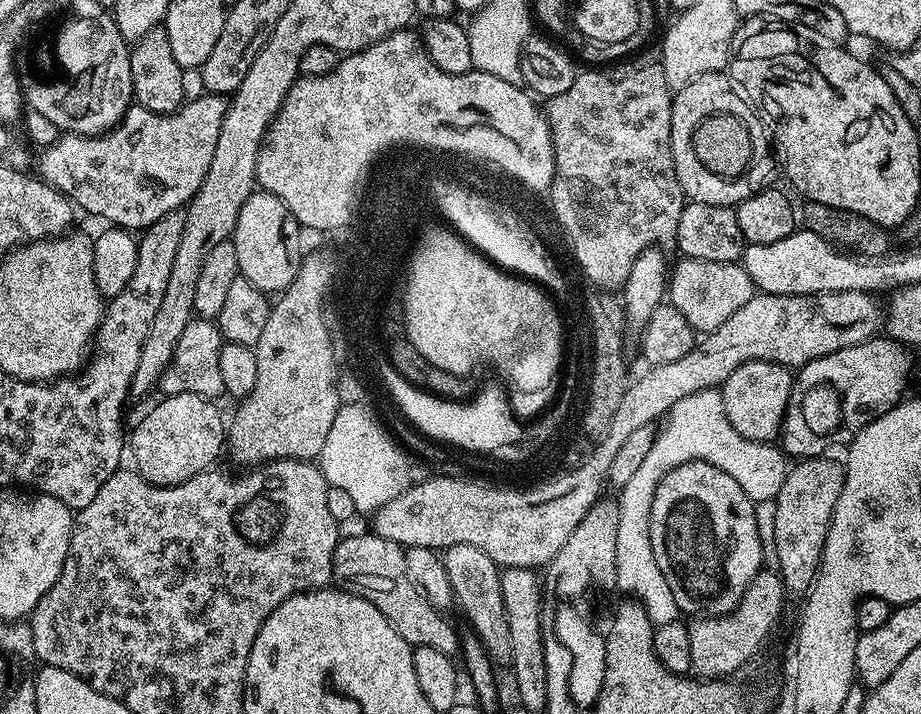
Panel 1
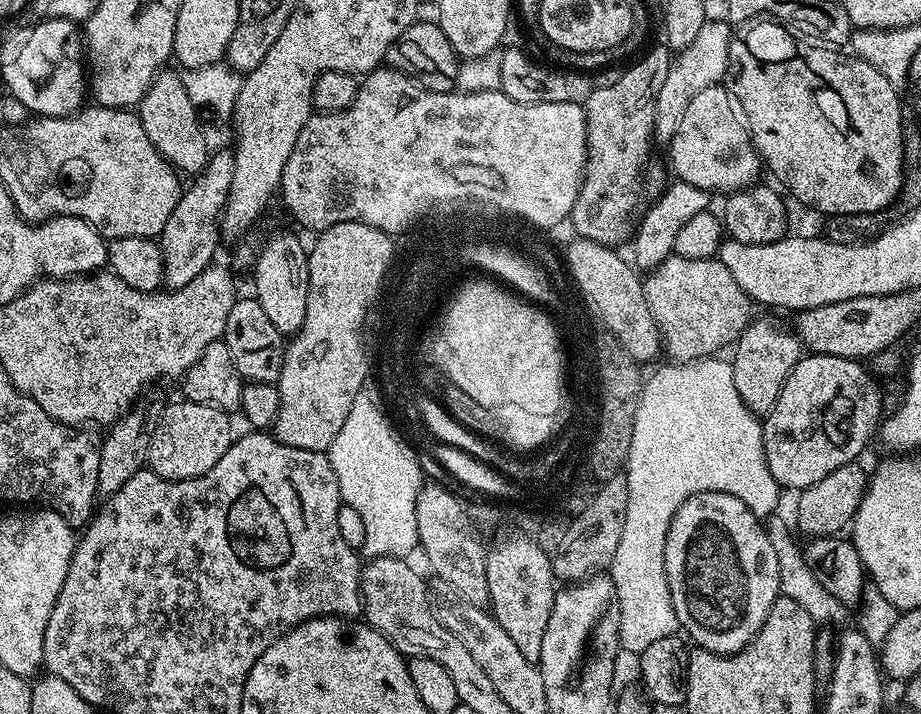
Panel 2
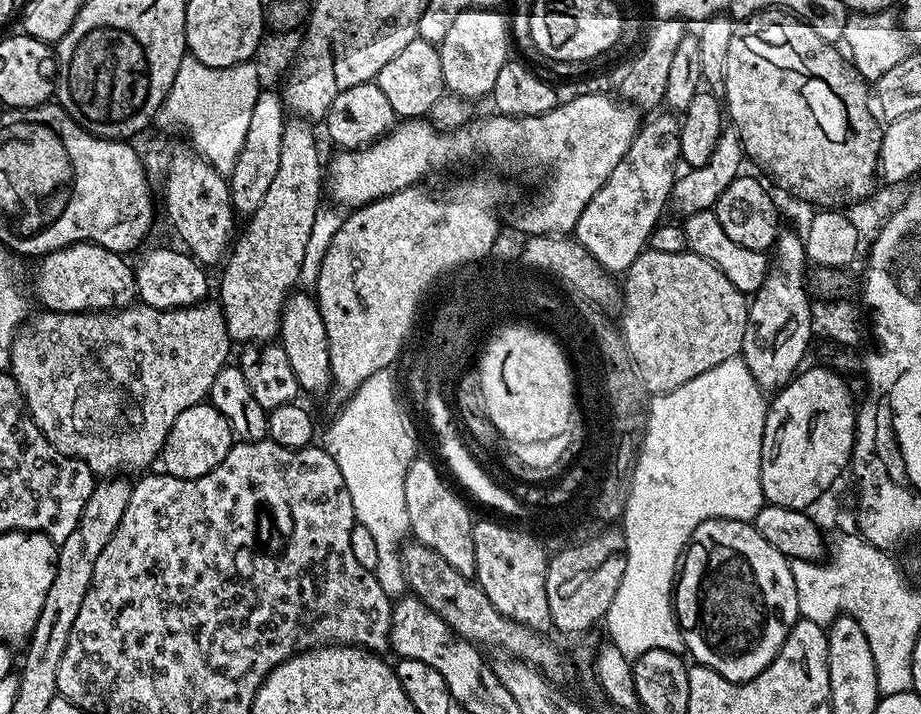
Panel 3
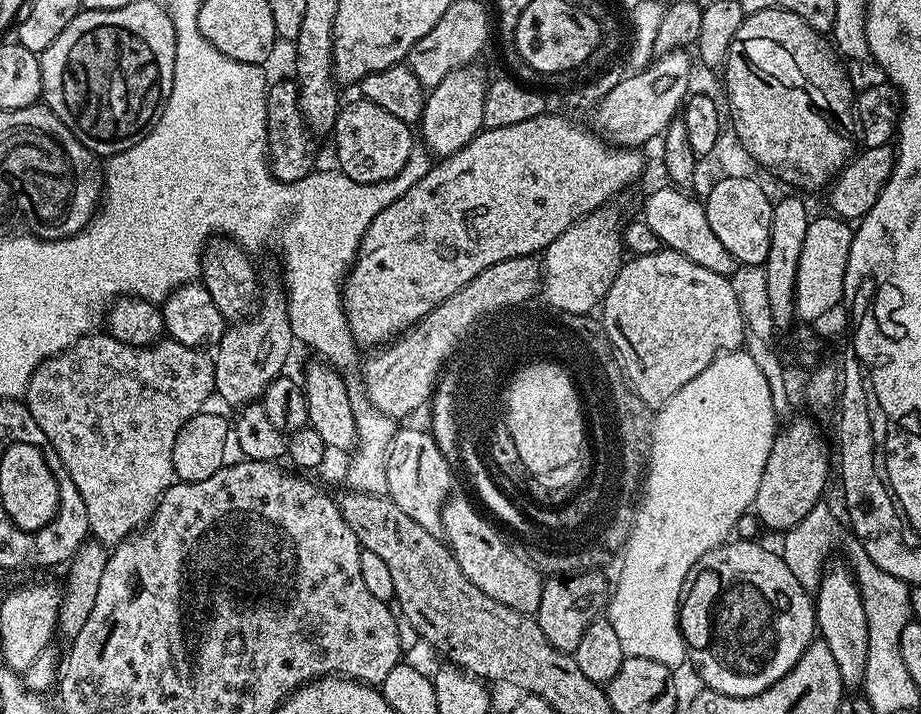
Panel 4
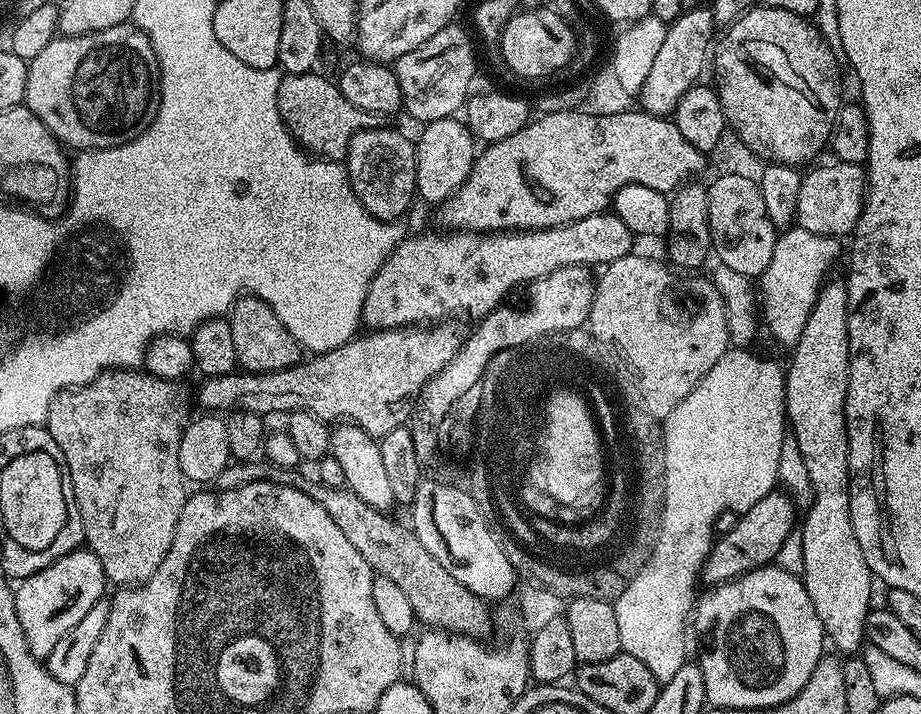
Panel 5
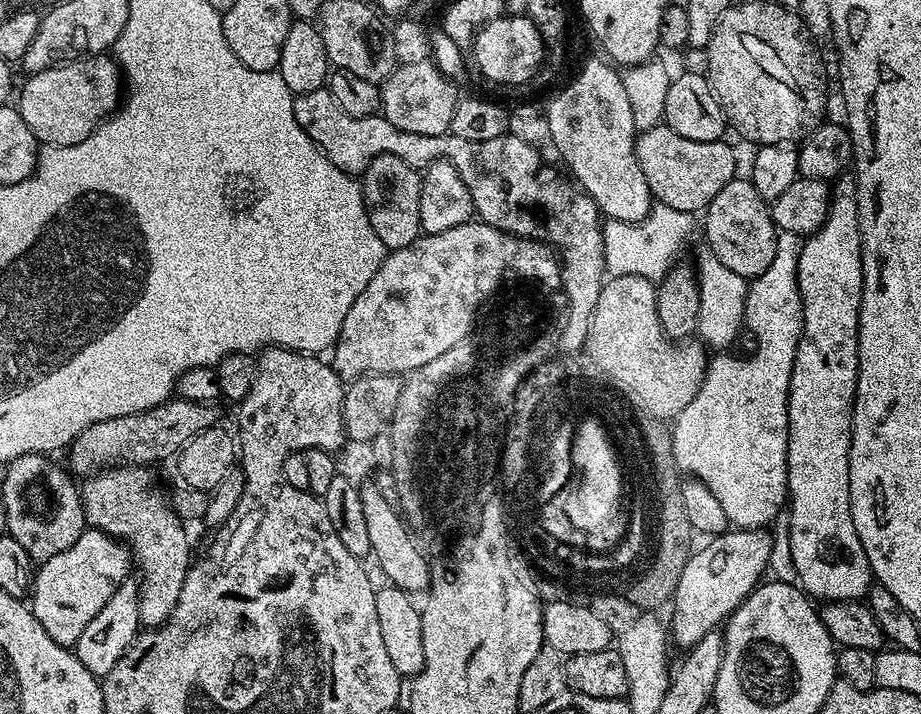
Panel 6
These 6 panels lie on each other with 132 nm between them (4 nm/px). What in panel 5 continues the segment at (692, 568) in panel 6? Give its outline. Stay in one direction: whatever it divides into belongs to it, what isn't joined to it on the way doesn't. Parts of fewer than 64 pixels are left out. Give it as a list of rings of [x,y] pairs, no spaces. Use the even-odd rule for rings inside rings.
[[[774,490],[770,494],[766,494],[766,498],[762,498],[762,502],[754,502],[754,506],[750,506],[750,510],[739,513],[734,530],[721,535],[719,539],[713,543],[712,550],[708,557],[704,560],[702,569],[702,580],[705,580],[705,585],[715,586],[724,584],[727,580],[734,580],[737,576],[746,574],[755,568],[763,568],[771,565],[776,559],[778,550],[782,550],[784,544],[789,543],[791,534],[798,524],[798,512],[796,516],[796,508],[792,505],[792,500],[786,493],[781,490]]]

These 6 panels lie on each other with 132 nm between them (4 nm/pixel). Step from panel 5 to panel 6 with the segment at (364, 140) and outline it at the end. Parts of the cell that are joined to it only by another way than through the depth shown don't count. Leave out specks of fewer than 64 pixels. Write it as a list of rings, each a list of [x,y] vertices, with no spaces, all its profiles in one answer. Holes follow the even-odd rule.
[[[382,155],[362,174],[362,191],[364,193],[364,209],[368,215],[368,224],[378,234],[385,249],[410,246],[422,234],[420,231],[421,173],[412,168],[402,158]]]

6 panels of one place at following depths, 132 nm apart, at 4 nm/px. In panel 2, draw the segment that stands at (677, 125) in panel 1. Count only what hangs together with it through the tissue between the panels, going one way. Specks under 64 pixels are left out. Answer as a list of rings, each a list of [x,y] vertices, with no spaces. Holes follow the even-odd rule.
[[[713,86],[694,93],[690,98],[690,106],[686,106],[678,128],[674,130],[672,139],[666,144],[668,156],[672,159],[672,168],[676,171],[675,179],[690,182],[690,186],[698,186],[709,194],[731,194],[757,183],[759,176],[756,175],[762,172],[762,161],[757,152],[736,152],[734,160],[722,156],[722,160],[714,162],[714,154],[728,154],[732,140],[730,130],[748,130],[744,113],[740,111],[740,105],[731,91],[724,86]]]

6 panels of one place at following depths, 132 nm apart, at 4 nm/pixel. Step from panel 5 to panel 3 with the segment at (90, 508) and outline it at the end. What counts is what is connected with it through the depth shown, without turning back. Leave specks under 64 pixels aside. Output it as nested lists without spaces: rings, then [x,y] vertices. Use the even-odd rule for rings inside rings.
[[[201,302],[190,308],[151,308],[142,303],[135,303],[127,308],[118,308],[106,312],[49,312],[40,310],[36,317],[25,319],[16,329],[16,337],[12,343],[10,354],[10,375],[16,380],[18,390],[24,399],[32,421],[42,430],[42,434],[62,454],[72,456],[76,460],[86,462],[92,475],[97,478],[112,478],[117,474],[143,473],[153,463],[157,463],[159,454],[164,448],[166,434],[170,434],[170,426],[174,426],[174,418],[182,414],[182,410],[190,410],[190,406],[202,404],[208,400],[210,386],[214,386],[214,378],[218,378],[218,370],[229,363],[228,347],[230,341],[226,330],[226,318],[219,303]]]

